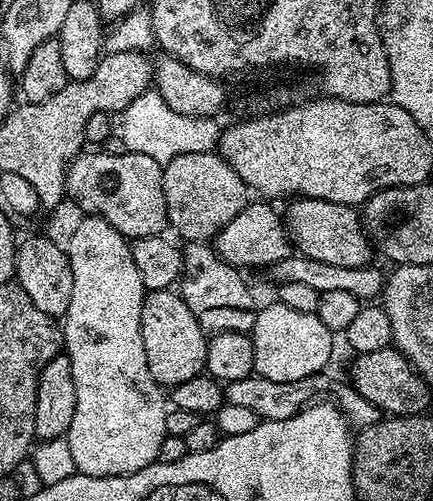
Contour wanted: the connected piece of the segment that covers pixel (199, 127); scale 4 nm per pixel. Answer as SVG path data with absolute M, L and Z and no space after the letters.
M149 89L138 98L135 98L122 113L121 119L122 141L125 145L123 148L131 154L151 157L162 165L171 163L174 157L181 156L182 153L210 152L219 146L222 127L221 124L218 125L216 123L218 121L213 116L202 118L180 114L170 108L170 105L166 104L165 99L161 97L159 91L155 89Z

